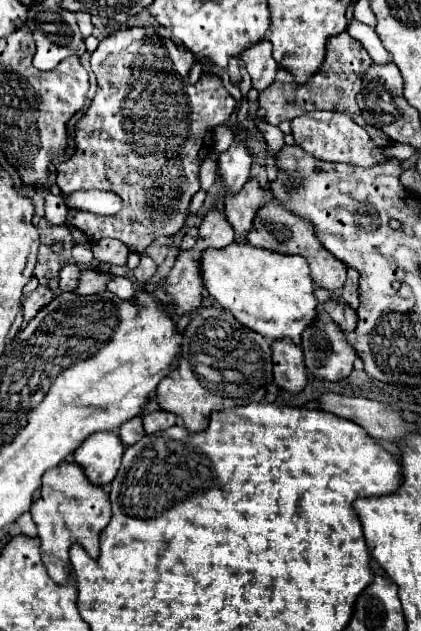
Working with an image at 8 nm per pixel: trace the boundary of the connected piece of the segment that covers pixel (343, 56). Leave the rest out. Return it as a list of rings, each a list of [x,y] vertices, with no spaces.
[[[342,32],[338,36],[332,36],[328,40],[328,54],[322,64],[322,70],[312,76],[304,86],[296,84],[292,74],[286,70],[278,70],[276,82],[260,92],[258,104],[260,108],[266,110],[266,122],[278,126],[284,120],[292,120],[300,114],[312,112],[312,110],[336,110],[336,112],[350,112],[356,114],[356,94],[362,88],[362,78],[366,70],[370,68],[372,58],[370,54],[362,48],[358,40],[354,40],[348,32]]]

